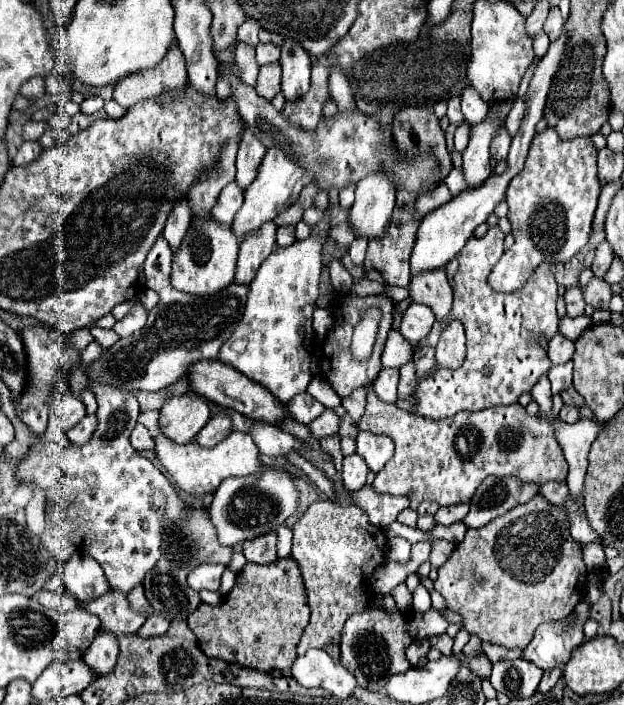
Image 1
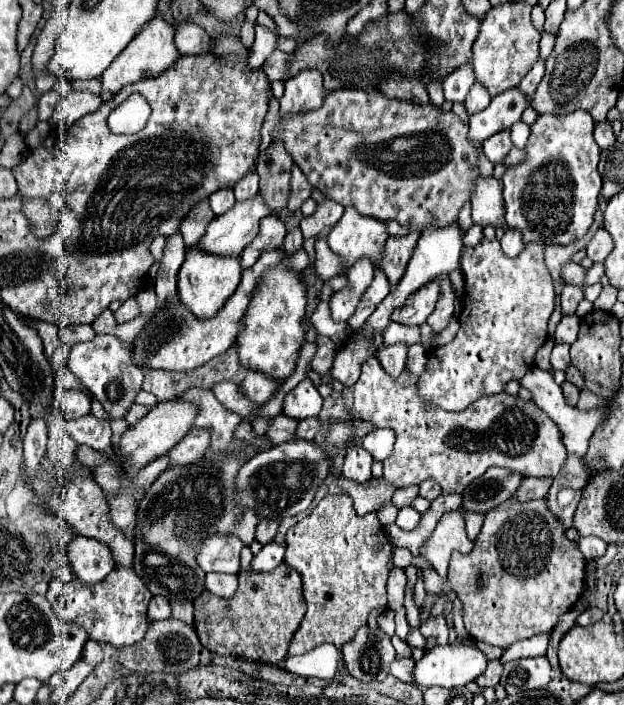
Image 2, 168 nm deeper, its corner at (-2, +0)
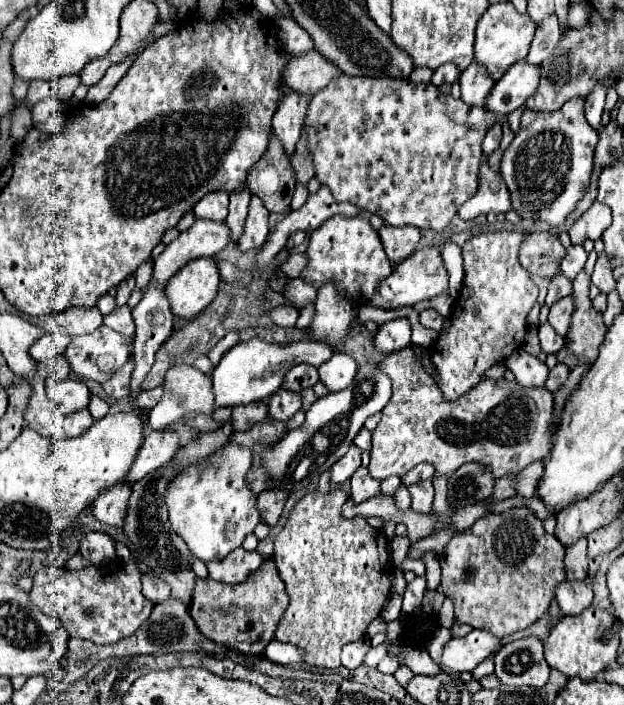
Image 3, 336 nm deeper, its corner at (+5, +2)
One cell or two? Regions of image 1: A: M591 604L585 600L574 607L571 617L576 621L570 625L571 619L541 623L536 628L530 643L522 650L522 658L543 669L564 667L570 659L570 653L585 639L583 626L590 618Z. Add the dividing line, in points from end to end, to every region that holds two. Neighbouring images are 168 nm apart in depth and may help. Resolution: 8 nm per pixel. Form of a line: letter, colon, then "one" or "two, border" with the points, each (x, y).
A: one

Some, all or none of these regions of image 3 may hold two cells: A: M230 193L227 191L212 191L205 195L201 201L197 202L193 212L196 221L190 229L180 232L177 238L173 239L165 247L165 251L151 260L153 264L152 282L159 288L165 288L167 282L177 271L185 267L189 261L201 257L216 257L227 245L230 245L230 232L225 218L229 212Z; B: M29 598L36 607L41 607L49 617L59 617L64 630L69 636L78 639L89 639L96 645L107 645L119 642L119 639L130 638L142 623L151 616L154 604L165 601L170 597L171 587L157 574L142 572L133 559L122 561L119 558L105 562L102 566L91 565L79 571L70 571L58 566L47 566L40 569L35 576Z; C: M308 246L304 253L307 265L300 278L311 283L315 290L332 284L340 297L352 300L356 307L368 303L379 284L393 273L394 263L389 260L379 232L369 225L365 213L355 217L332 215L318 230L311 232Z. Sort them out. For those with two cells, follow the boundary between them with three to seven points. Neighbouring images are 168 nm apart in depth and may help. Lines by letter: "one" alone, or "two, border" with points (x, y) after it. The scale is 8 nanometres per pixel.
A: two, border (196, 218), (209, 218), (224, 222)
B: two, border (142, 574), (140, 576), (142, 594), (153, 604)
C: one

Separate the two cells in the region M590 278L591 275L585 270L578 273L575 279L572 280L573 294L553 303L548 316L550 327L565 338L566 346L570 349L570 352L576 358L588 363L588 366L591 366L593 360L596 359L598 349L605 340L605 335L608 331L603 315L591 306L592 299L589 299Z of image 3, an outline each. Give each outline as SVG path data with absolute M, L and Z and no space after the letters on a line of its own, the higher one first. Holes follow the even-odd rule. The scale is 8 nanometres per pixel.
M582 270L572 280L573 294L576 298L576 309L573 312L570 329L566 334L565 342L570 352L580 358L580 360L593 364L596 359L598 349L605 340L606 332L603 315L593 309L589 299L591 275Z
M575 294L563 297L551 305L548 322L550 327L555 329L563 338L566 337L570 329L573 312L576 309Z

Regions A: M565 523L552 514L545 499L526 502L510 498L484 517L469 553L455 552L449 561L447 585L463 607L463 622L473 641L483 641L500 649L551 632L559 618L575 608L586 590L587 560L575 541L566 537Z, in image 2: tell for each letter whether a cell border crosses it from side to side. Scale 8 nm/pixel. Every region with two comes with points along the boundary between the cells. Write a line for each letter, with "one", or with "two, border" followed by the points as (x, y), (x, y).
A: one

